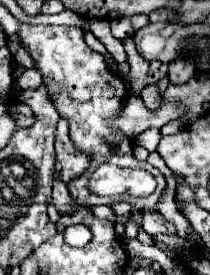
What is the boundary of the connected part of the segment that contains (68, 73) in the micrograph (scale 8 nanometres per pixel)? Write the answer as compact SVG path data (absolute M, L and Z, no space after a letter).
M18 21L18 25L20 25L20 29L18 29L20 45L30 53L30 57L34 59L34 67L42 73L42 79L44 79L44 85L48 87L52 105L56 107L60 117L64 117L68 121L70 141L74 145L74 149L90 157L88 171L68 183L68 191L70 191L72 199L78 205L88 207L88 209L96 207L96 205L110 207L118 201L124 201L122 197L94 197L92 193L86 191L94 169L102 163L114 163L118 167L146 169L148 173L152 173L156 177L158 189L154 191L154 195L150 195L146 199L130 199L130 201L136 201L136 203L132 203L132 207L138 209L140 213L158 211L156 205L166 189L166 177L156 167L152 167L148 161L136 159L134 151L132 151L134 139L128 137L124 131L120 131L114 125L114 119L122 115L120 99L126 99L126 95L128 95L124 79L114 75L108 69L104 57L86 45L82 29L68 27L68 25L30 25L24 21Z

